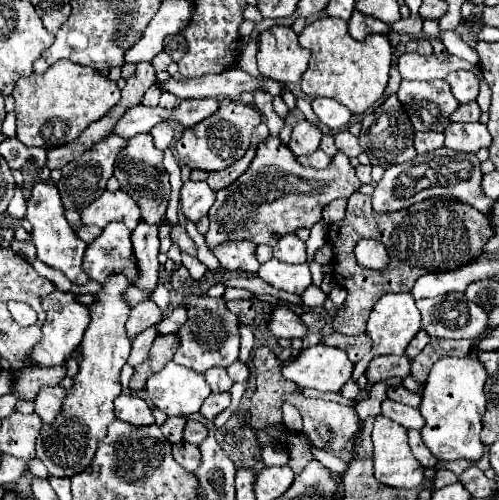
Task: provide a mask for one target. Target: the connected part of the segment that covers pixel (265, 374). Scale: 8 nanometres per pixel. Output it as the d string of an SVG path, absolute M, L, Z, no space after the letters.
M256 350L254 352L254 370L256 370L256 390L252 394L250 404L250 424L258 430L266 424L282 422L282 396L300 392L300 388L284 380L280 374L280 362L270 350Z

